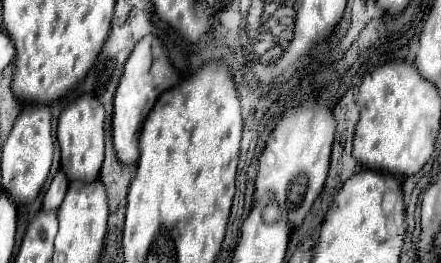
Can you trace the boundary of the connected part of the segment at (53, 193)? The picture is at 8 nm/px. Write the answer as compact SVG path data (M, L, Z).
M58 171L44 195L44 211L58 211L58 207L64 201L66 191L68 191L68 179L62 171Z

